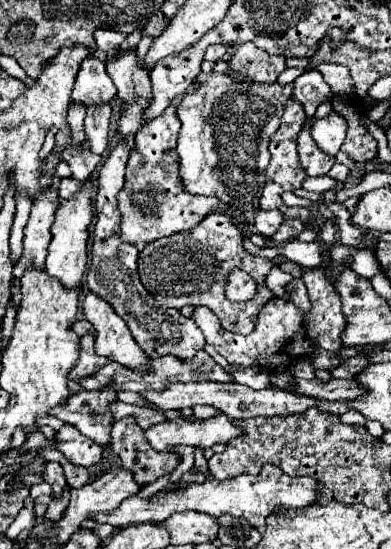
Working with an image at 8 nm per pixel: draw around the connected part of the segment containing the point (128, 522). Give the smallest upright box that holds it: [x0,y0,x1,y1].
[88,464,318,530]

